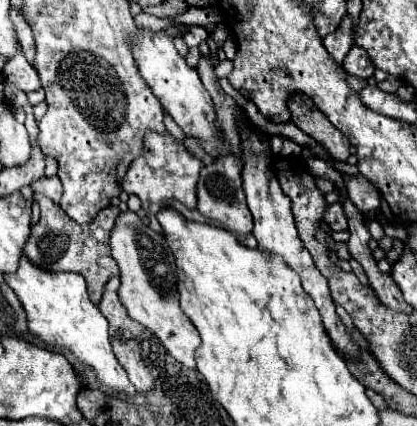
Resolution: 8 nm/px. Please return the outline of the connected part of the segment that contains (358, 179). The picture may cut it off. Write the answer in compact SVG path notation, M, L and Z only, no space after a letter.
M344 174L344 186L348 190L350 200L364 214L368 214L368 212L372 212L372 210L376 210L380 206L380 194L378 194L378 190L362 174L356 174L356 176Z

